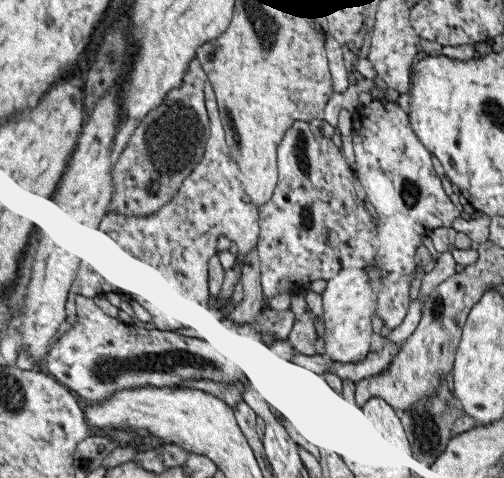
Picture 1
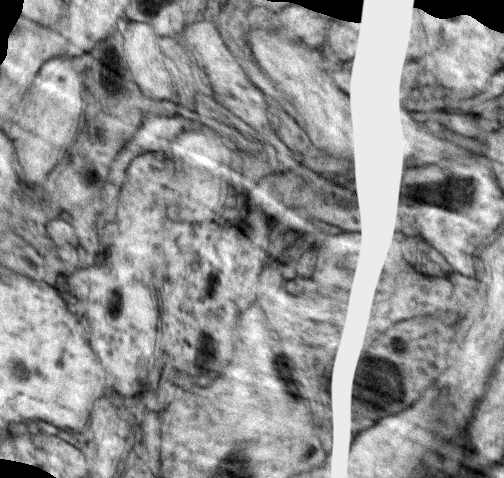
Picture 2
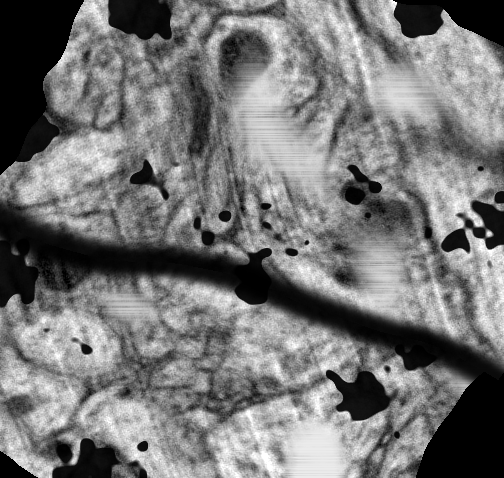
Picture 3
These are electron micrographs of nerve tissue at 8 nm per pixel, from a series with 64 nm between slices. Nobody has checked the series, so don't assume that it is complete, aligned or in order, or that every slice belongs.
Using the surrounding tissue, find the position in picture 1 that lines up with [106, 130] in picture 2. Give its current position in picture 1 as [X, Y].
[422, 358]

